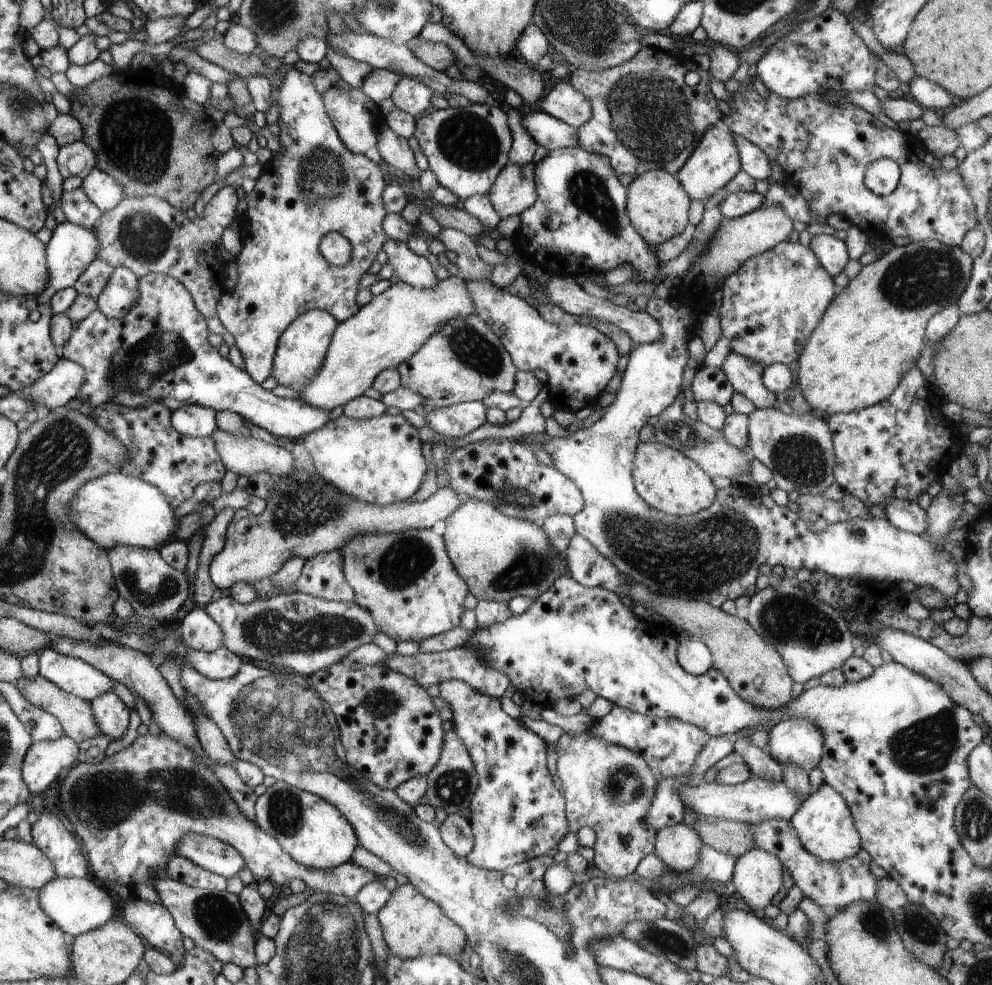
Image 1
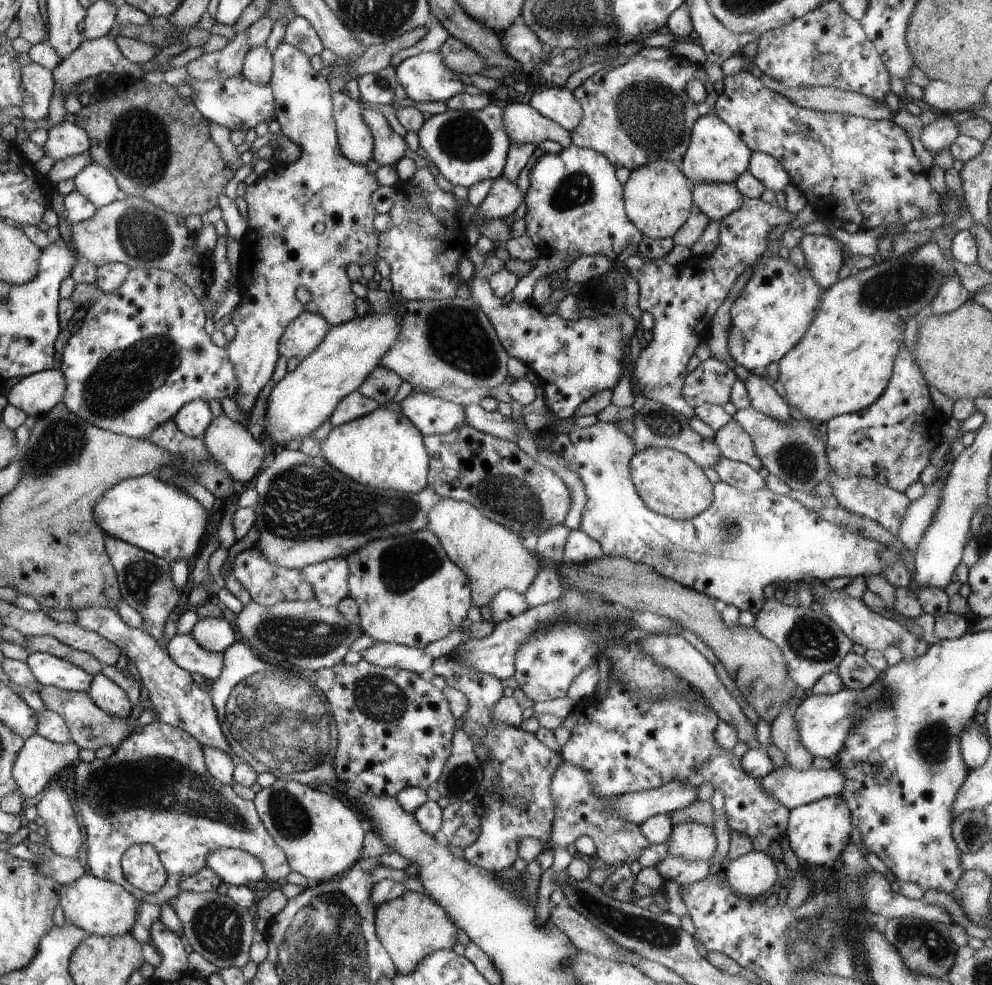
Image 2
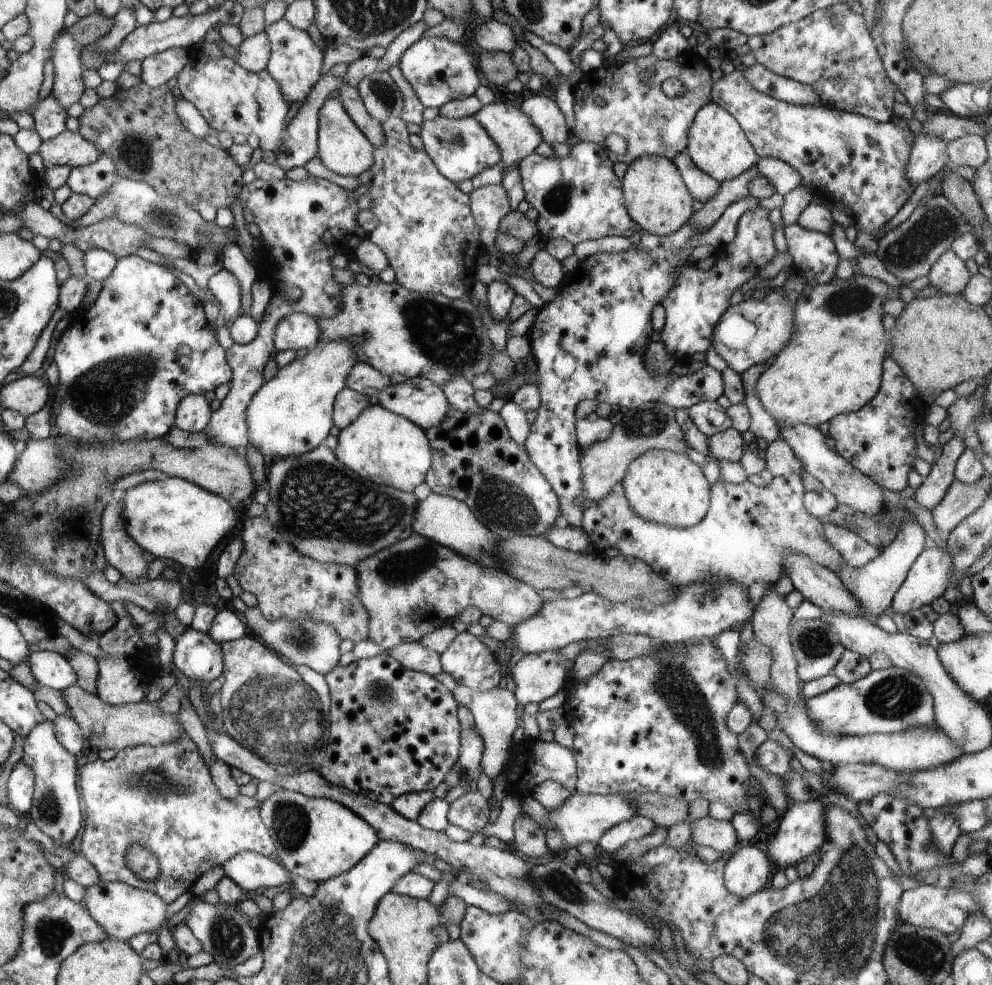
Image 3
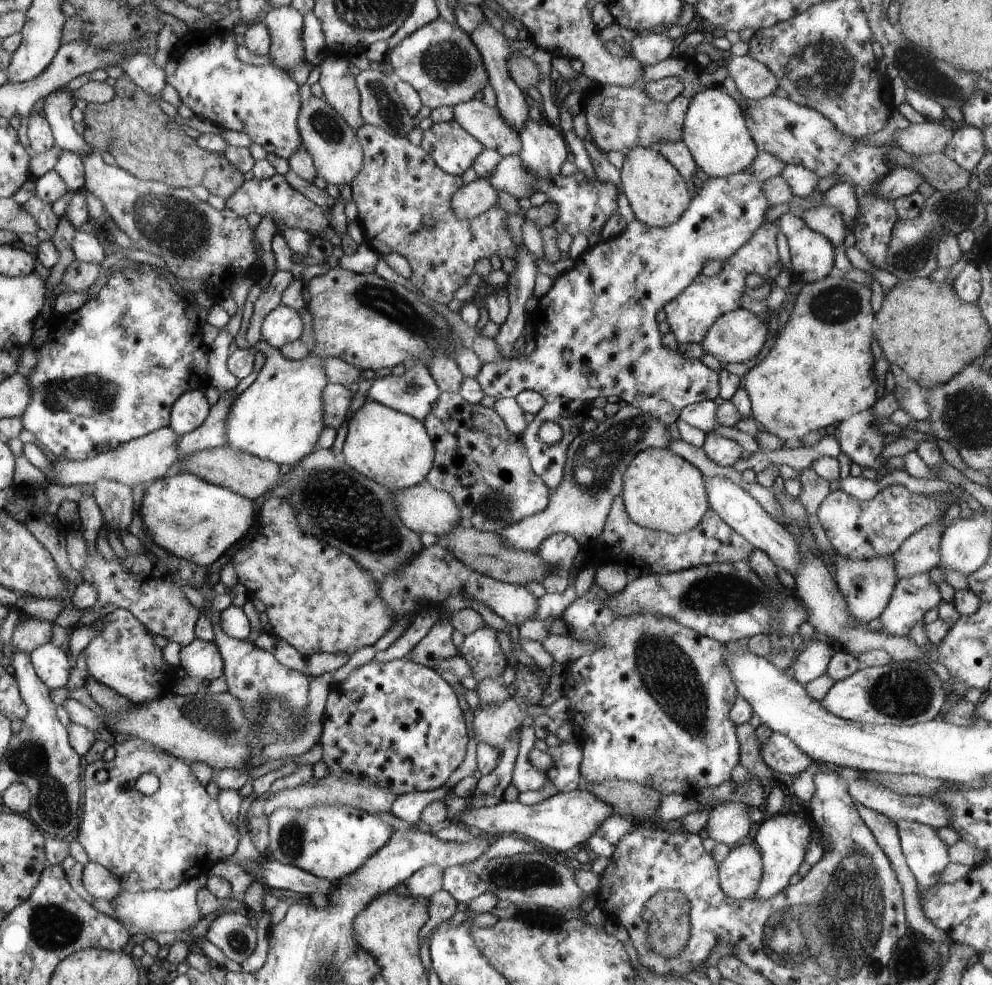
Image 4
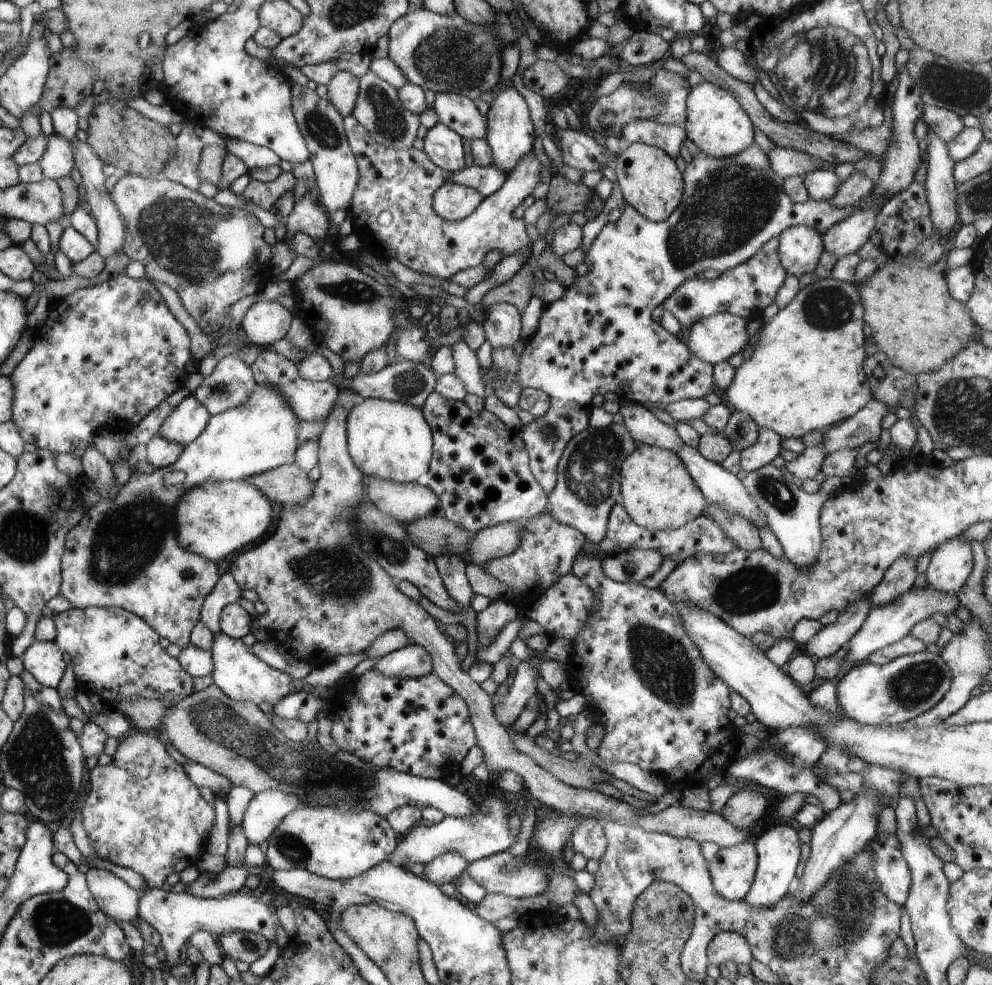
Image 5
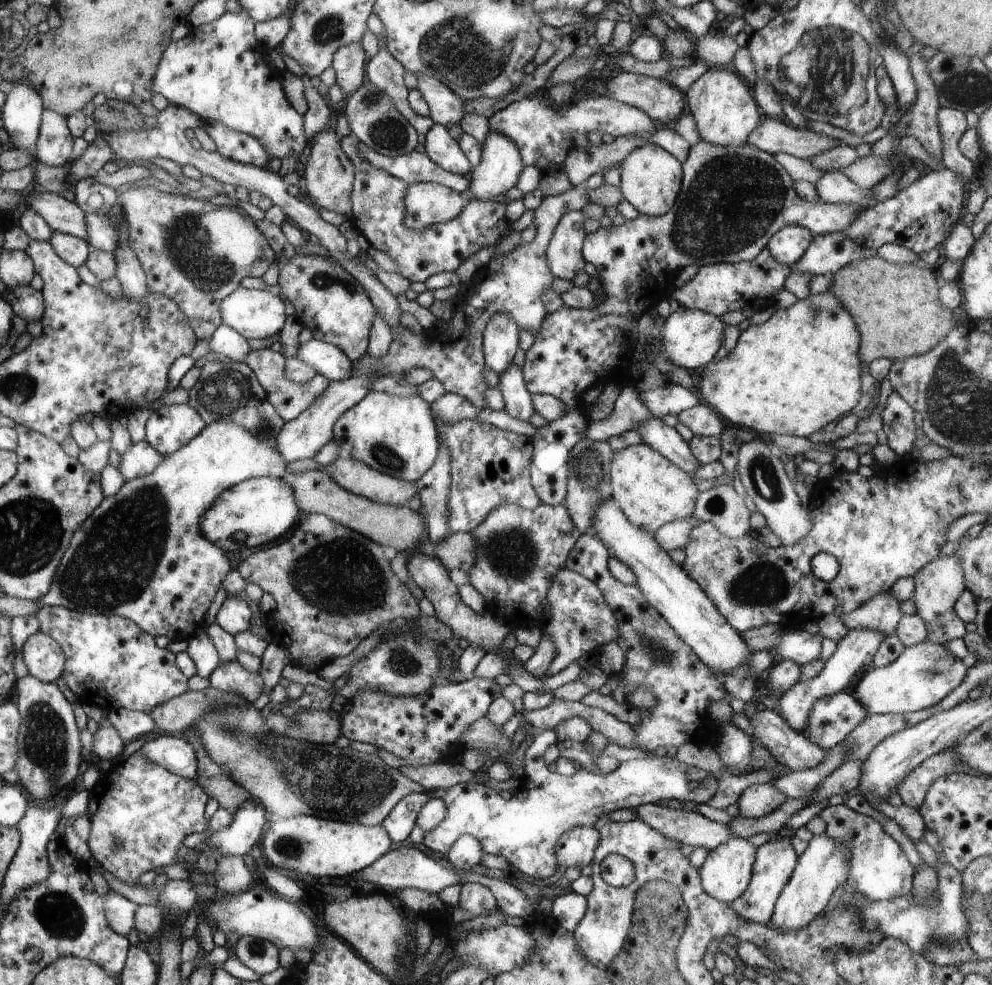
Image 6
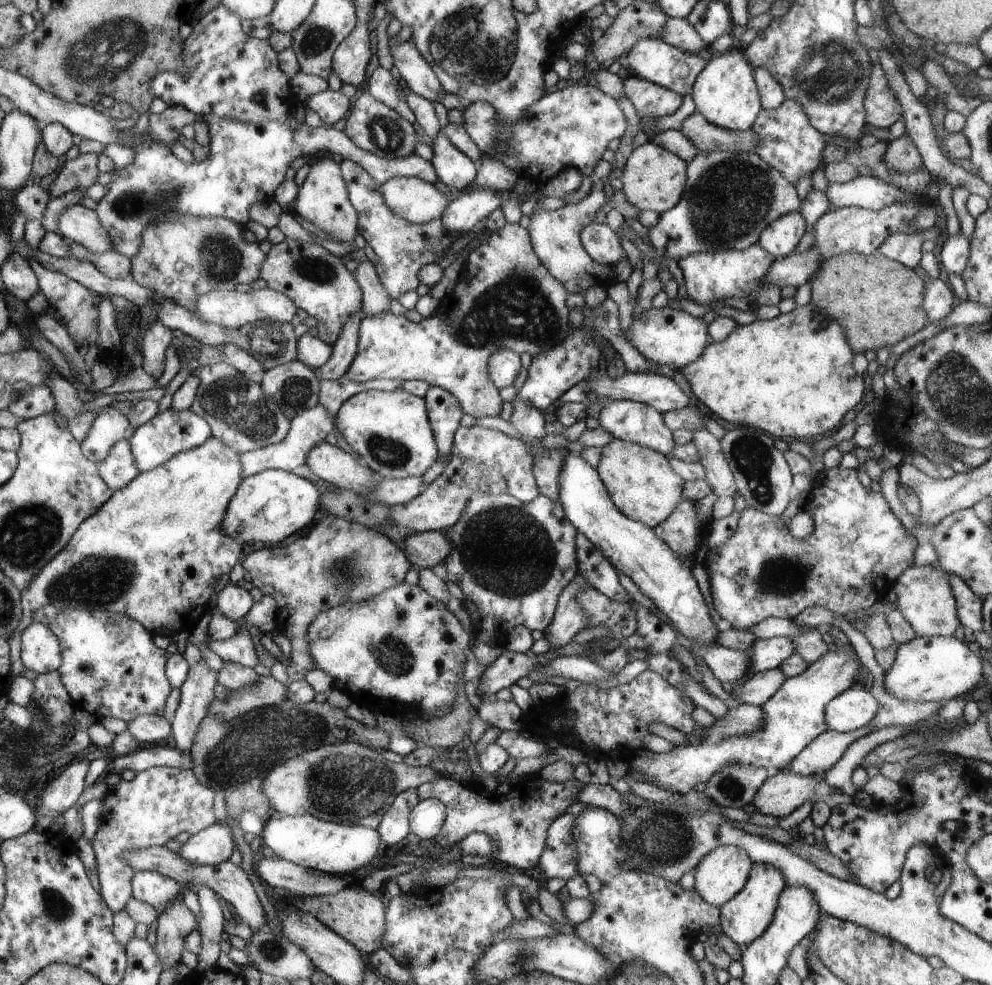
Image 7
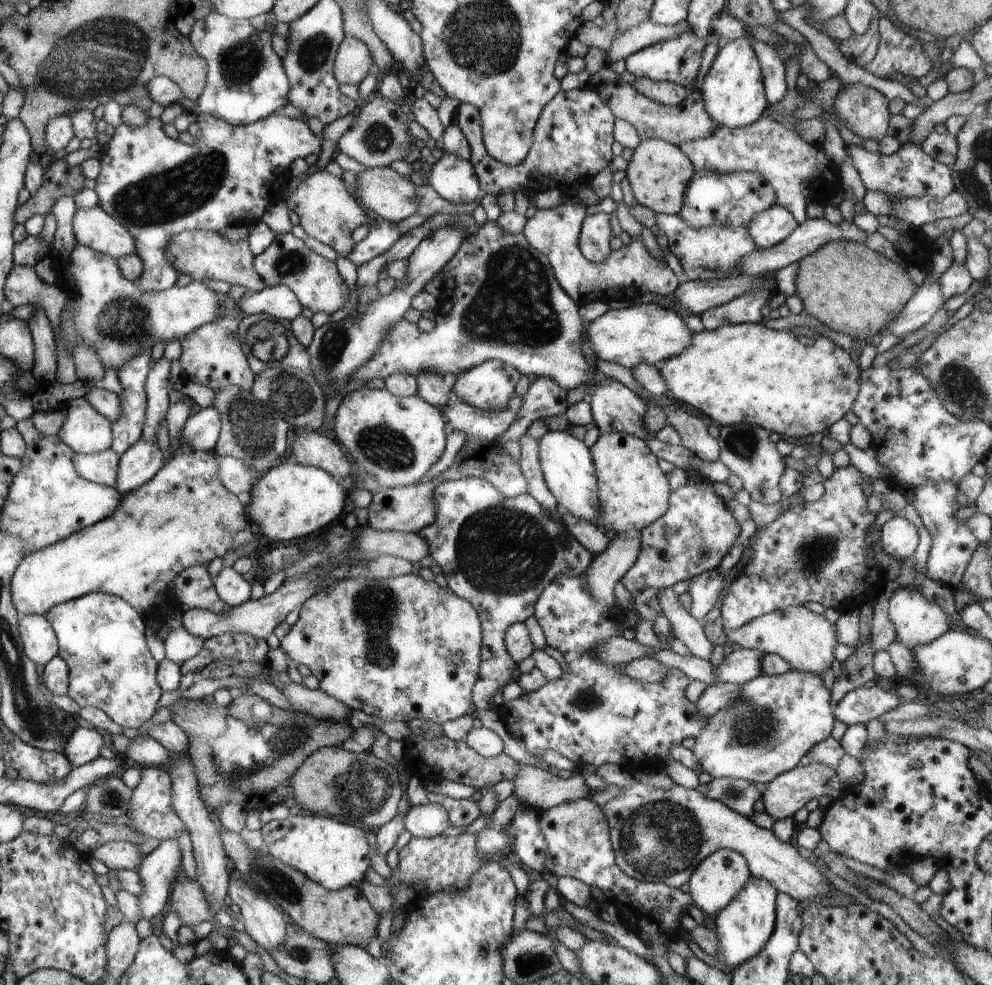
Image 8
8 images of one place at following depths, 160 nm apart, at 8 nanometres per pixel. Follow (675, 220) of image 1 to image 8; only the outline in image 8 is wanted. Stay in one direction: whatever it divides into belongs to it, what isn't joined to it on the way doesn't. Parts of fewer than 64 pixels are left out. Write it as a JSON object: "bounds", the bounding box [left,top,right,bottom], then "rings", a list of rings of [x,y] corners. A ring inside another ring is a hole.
{"bounds":[625,139,695,215],"rings":[[[662,139],[643,140],[625,170],[634,198],[656,215],[677,215],[683,207],[687,184],[695,175],[692,161],[676,146]]]}

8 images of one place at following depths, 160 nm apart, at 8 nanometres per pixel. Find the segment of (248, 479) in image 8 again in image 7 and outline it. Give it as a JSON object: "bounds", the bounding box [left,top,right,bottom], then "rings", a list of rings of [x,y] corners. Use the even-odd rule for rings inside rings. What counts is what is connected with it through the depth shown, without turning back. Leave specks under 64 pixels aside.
{"bounds":[241,402,335,478],"rings":[[[319,402],[312,408],[300,409],[289,421],[289,431],[284,440],[252,452],[241,453],[243,478],[272,469],[292,473],[296,467],[307,462],[307,456],[310,455],[312,447],[323,443],[326,436],[333,431],[335,431],[335,417],[322,403]]]}

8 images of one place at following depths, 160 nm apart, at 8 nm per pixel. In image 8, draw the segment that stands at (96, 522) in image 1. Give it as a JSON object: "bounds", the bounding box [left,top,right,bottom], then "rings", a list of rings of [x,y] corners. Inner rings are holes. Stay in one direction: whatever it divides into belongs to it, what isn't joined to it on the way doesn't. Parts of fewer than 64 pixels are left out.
{"bounds":[245,461,346,542],"rings":[[[296,461],[282,463],[278,466],[272,466],[265,472],[265,475],[257,480],[251,490],[251,499],[245,508],[245,515],[254,529],[257,527],[261,536],[268,538],[270,542],[292,542],[299,538],[310,538],[318,534],[320,530],[326,530],[328,524],[332,524],[344,510],[346,504],[346,492],[344,488],[336,482],[336,477],[327,473],[324,469],[316,467],[302,466]]]}

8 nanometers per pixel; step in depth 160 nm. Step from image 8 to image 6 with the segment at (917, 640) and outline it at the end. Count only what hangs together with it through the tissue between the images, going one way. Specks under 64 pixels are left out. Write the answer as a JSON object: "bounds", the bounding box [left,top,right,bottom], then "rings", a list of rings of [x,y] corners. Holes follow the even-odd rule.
{"bounds":[912,555,968,645],"rings":[[[956,555],[936,557],[924,565],[914,576],[916,588],[912,600],[916,603],[917,613],[927,626],[927,639],[944,645],[954,638],[963,638],[967,633],[965,622],[955,613],[955,602],[968,590],[962,563]]]}

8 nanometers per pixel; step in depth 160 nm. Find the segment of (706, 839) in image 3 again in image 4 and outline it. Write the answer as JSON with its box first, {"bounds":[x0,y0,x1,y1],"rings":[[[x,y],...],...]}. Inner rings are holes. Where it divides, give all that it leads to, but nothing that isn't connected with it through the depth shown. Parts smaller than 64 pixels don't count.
{"bounds":[699,801,753,847],"rings":[[[730,801],[714,806],[699,835],[703,839],[712,839],[729,847],[747,841],[753,825],[747,808],[744,803]]]}

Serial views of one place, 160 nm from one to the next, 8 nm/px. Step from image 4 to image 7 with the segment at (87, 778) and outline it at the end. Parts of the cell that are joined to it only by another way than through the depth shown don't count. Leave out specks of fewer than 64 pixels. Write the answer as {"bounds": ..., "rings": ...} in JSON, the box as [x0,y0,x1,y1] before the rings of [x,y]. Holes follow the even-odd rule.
{"bounds":[92,767,217,912],"rings":[[[150,767],[127,774],[114,787],[108,788],[102,801],[102,816],[92,846],[98,866],[104,900],[112,912],[127,906],[132,897],[131,882],[135,868],[128,864],[123,852],[148,847],[164,847],[178,834],[198,834],[217,822],[214,812],[215,790],[204,786],[192,769]]]}

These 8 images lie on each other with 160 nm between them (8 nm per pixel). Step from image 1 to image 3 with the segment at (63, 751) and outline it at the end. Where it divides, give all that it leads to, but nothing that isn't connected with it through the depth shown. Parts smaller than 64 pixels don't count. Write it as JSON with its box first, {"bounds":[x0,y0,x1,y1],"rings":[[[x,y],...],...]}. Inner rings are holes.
{"bounds":[8,759,35,814],"rings":[[[22,759],[8,776],[8,807],[20,814],[27,814],[34,806],[35,772]]]}

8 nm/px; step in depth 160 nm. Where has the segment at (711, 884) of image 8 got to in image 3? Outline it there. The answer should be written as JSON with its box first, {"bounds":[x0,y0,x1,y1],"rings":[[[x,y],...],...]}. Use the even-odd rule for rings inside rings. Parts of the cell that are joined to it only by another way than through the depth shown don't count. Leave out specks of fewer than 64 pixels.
{"bounds":[724,844,774,898],"rings":[[[748,844],[734,855],[727,855],[724,868],[724,886],[728,892],[740,898],[771,886],[774,874],[771,860],[760,848]]]}

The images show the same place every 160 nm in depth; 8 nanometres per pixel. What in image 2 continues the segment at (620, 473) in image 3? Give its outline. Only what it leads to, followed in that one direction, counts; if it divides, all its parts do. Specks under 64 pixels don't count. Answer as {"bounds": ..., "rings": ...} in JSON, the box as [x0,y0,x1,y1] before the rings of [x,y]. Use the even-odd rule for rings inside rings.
{"bounds":[632,400,722,470],"rings":[[[642,400],[632,421],[635,426],[632,440],[636,445],[637,452],[650,447],[668,447],[685,454],[703,470],[716,467],[716,463],[722,456],[720,447],[716,442],[713,439],[705,439],[700,433],[697,433],[689,425],[687,416],[658,401]]]}

